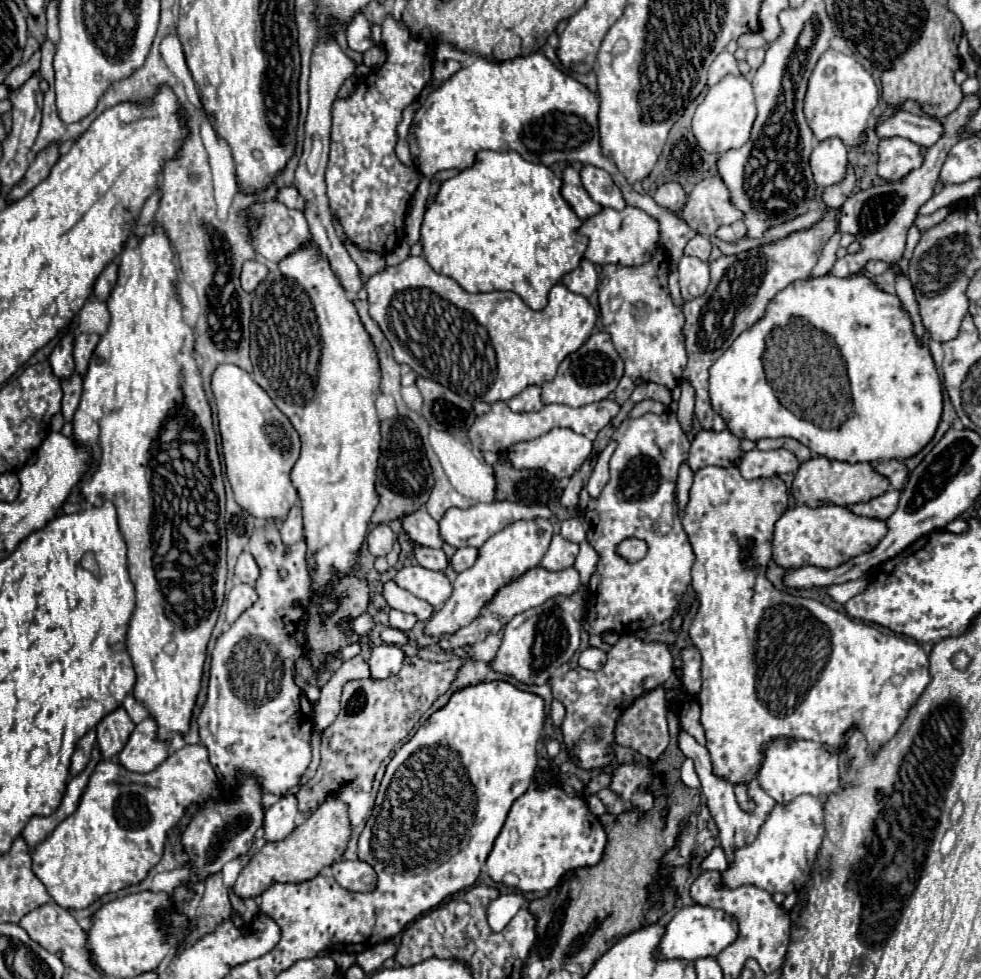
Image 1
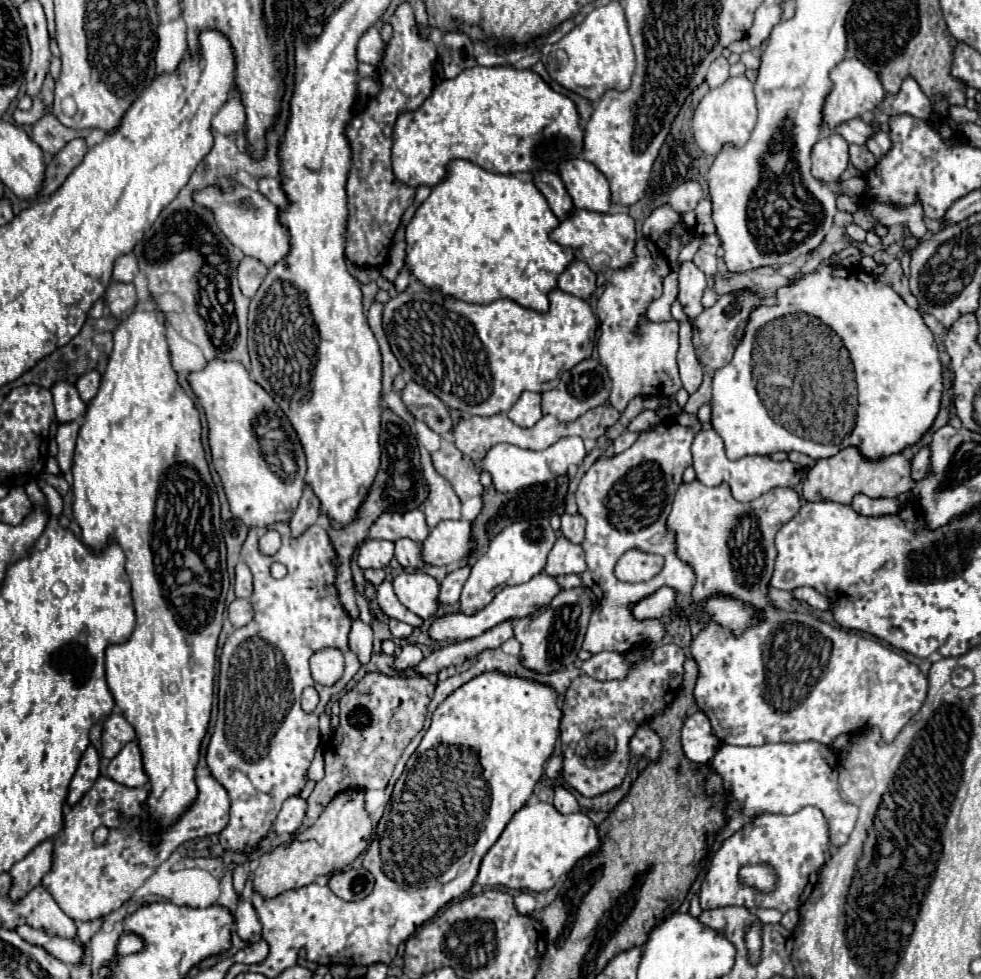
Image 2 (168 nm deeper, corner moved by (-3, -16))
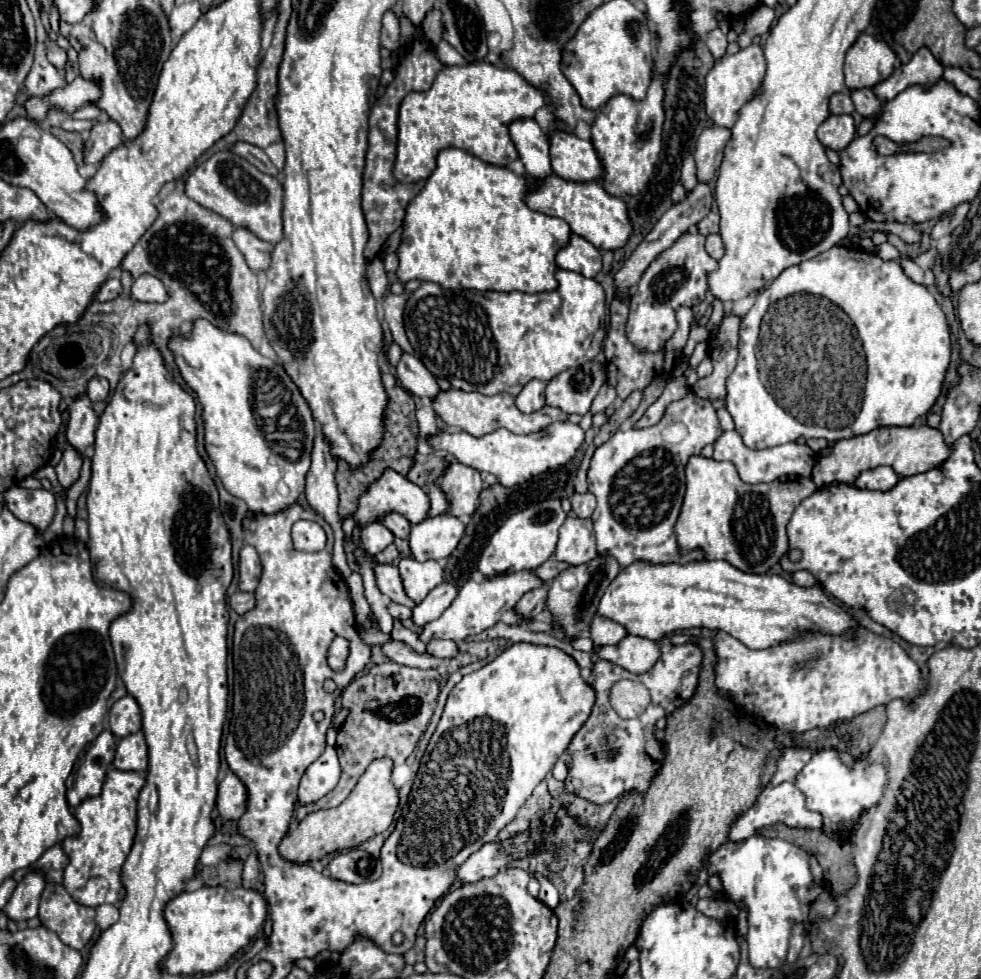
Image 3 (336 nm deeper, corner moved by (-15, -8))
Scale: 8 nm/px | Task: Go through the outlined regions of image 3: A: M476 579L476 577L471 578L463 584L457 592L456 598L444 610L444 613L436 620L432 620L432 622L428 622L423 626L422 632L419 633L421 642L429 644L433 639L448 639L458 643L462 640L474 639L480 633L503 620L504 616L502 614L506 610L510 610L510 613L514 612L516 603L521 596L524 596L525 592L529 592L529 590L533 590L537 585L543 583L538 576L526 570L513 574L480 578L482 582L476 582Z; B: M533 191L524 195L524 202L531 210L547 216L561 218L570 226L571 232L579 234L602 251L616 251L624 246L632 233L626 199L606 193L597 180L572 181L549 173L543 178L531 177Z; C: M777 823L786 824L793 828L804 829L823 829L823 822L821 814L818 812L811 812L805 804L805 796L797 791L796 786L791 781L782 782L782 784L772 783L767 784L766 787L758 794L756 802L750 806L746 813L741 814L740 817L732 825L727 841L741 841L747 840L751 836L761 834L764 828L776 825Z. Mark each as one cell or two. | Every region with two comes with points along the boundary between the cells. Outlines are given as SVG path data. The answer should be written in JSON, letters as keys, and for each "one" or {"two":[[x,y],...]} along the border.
{"A":"one","B":"one","C":"one"}

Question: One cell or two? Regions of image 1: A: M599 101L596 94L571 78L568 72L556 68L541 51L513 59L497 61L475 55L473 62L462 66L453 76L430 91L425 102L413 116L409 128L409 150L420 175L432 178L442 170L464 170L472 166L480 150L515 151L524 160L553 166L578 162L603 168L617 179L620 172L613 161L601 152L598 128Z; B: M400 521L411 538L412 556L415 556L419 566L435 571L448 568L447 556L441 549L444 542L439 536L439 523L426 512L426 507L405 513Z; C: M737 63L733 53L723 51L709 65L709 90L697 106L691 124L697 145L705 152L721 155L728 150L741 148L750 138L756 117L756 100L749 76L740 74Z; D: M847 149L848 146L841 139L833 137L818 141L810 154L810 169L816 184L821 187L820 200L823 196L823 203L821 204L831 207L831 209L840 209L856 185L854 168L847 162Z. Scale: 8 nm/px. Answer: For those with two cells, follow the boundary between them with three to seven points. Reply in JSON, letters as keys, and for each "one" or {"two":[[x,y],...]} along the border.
{"A":"one","B":{"two":[[411,540],[413,539],[422,545],[440,549]]},"C":{"two":[[739,74],[726,74],[709,87]]},"D":{"two":[[848,163],[845,167],[844,175],[839,181],[821,188]]}}

